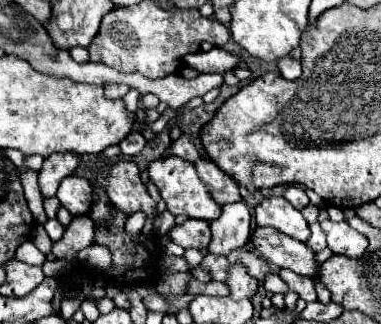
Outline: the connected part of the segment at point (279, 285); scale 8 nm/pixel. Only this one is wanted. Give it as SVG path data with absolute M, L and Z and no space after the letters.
M269 273L269 275L265 277L263 287L265 287L267 291L271 291L271 293L285 293L285 291L287 291L287 285L285 285L275 273Z

